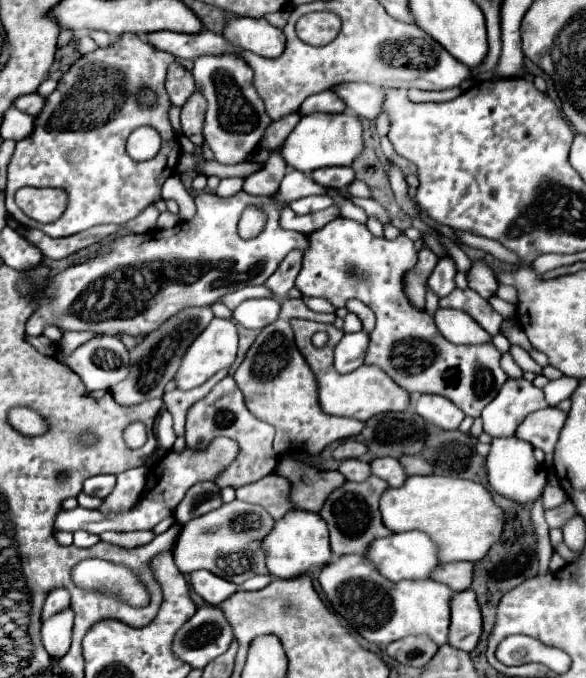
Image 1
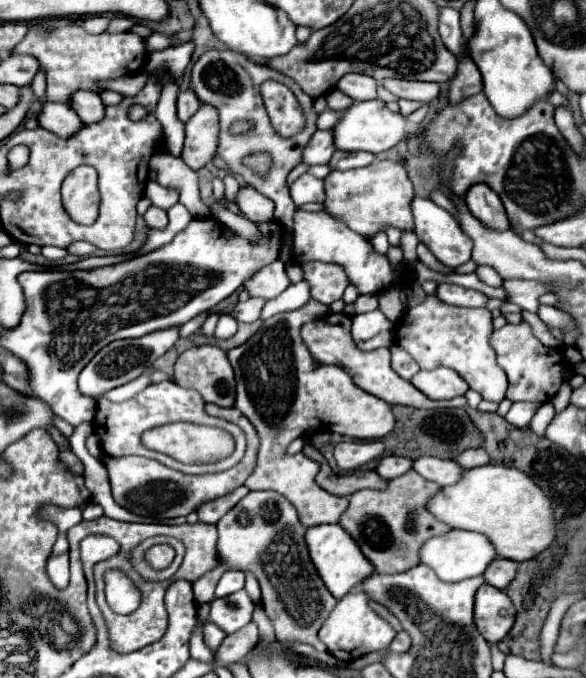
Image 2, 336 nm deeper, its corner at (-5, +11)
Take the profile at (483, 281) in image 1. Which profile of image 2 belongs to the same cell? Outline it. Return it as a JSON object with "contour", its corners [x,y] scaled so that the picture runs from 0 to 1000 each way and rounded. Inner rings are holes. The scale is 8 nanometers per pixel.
{"contour":[[[829,270],[805,273],[795,282],[795,302],[809,314],[809,320],[816,320],[826,332],[833,335],[840,332],[840,338],[850,338],[850,341],[870,335],[853,291],[836,276],[829,276]]]}

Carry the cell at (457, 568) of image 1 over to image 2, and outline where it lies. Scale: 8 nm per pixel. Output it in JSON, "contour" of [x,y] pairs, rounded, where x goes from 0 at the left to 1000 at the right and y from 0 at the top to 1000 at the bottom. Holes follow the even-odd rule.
{"contour":[[[850,822],[826,842],[826,854],[829,854],[833,863],[840,863],[846,869],[863,869],[863,863],[870,863],[870,857],[877,857],[881,842],[884,842],[884,830],[881,827]]]}

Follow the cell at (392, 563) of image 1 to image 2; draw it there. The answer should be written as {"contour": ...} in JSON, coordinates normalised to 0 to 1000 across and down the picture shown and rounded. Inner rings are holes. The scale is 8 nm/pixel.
{"contour":[[[775,780],[771,786],[730,795],[717,813],[717,827],[737,836],[754,857],[768,857],[768,860],[823,848],[836,833],[836,827],[843,824],[850,824],[850,816],[843,804],[836,804],[836,795],[829,789],[809,783],[788,783],[788,780]]]}

